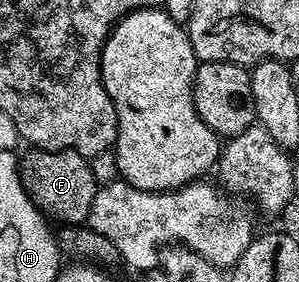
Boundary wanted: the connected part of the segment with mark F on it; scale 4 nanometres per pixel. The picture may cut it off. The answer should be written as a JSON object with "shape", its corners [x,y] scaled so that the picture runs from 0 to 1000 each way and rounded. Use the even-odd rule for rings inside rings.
{"shape":[[[120,528],[114,539],[90,539],[80,560],[60,564],[64,578],[64,635],[77,645],[84,681],[104,699],[107,716],[130,734],[147,762],[167,766],[174,777],[201,773],[211,794],[278,794],[301,777],[304,741],[311,738],[311,709],[324,649],[304,582],[274,546],[244,539],[241,532],[137,532]]]}

